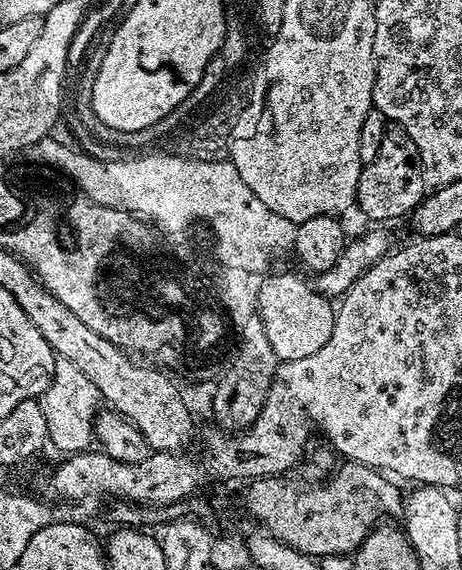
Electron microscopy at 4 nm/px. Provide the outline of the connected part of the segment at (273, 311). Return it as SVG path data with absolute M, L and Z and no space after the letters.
M275 273L264 276L257 295L257 316L263 324L265 335L279 361L292 361L311 357L333 335L336 310L332 302L310 284L291 273Z

